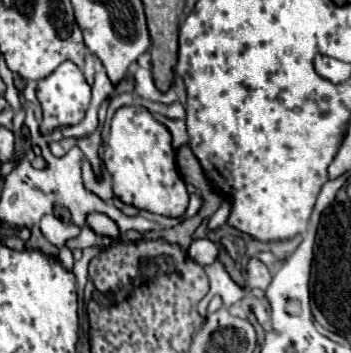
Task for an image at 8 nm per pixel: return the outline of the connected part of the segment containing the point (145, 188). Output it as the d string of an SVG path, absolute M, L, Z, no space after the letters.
M123 106L115 112L103 160L113 178L113 192L121 202L163 216L181 216L185 212L189 194L177 172L171 134L143 106Z

